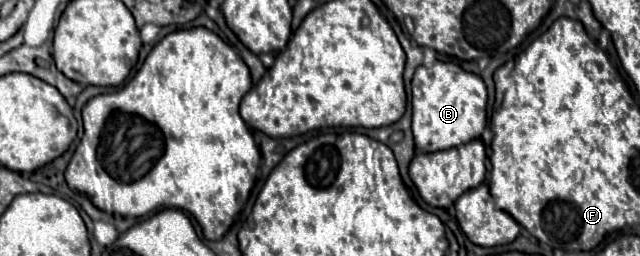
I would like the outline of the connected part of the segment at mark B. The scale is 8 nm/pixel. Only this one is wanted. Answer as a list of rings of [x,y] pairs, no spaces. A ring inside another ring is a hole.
[[[437,60],[433,66],[419,66],[411,80],[413,94],[413,136],[417,152],[447,150],[475,140],[487,122],[487,88],[481,76],[463,70],[453,62]]]

